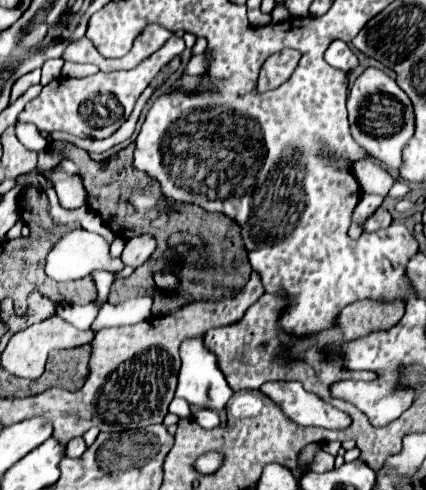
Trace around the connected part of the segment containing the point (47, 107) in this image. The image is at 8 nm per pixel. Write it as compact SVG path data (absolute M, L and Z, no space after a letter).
M171 36L157 52L153 52L133 70L97 72L87 78L55 78L43 88L43 92L35 100L31 100L25 106L25 110L19 114L19 122L31 122L39 130L45 130L49 134L61 130L73 136L89 136L95 140L113 136L121 128L121 124L131 116L137 98L151 84L155 74L183 50L183 38Z

